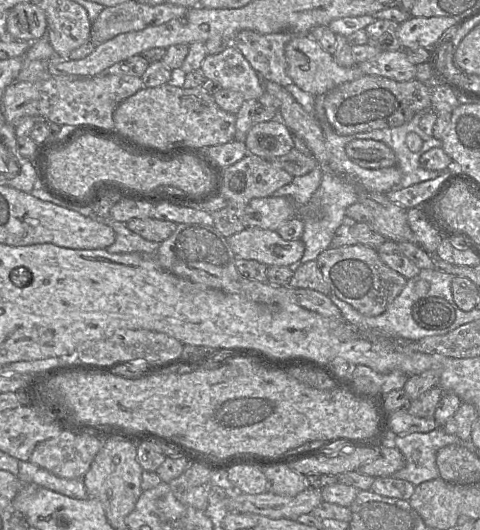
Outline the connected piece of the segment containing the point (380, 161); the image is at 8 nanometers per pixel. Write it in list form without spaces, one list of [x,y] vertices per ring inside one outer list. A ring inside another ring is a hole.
[[[355,139],[347,143],[345,151],[355,164],[364,168],[380,169],[397,165],[393,150],[380,141]]]

